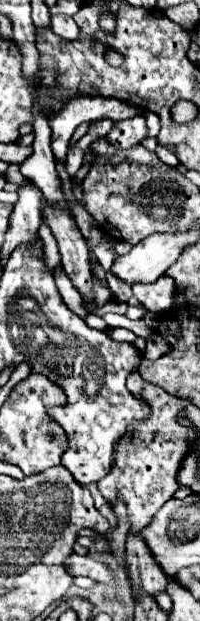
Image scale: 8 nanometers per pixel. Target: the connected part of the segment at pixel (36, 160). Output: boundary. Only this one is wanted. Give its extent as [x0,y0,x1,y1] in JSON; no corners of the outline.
[20,110,74,218]

